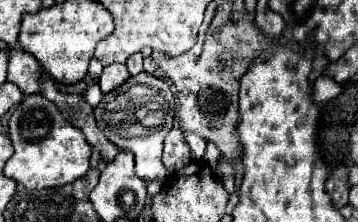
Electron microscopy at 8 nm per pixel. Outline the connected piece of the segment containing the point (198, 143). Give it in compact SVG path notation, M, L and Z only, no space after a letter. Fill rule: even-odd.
M183 133L183 137L185 137L187 145L191 147L191 157L193 159L201 159L203 153L205 153L205 139L197 137L195 133Z

